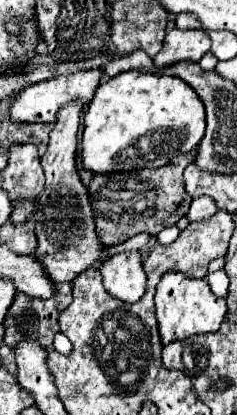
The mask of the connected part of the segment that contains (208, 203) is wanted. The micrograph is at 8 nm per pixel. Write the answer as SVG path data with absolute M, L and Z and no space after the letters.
M199 196L191 202L191 208L187 212L187 218L191 222L195 220L201 220L201 218L209 218L217 212L217 206L215 206L215 200L211 196Z

